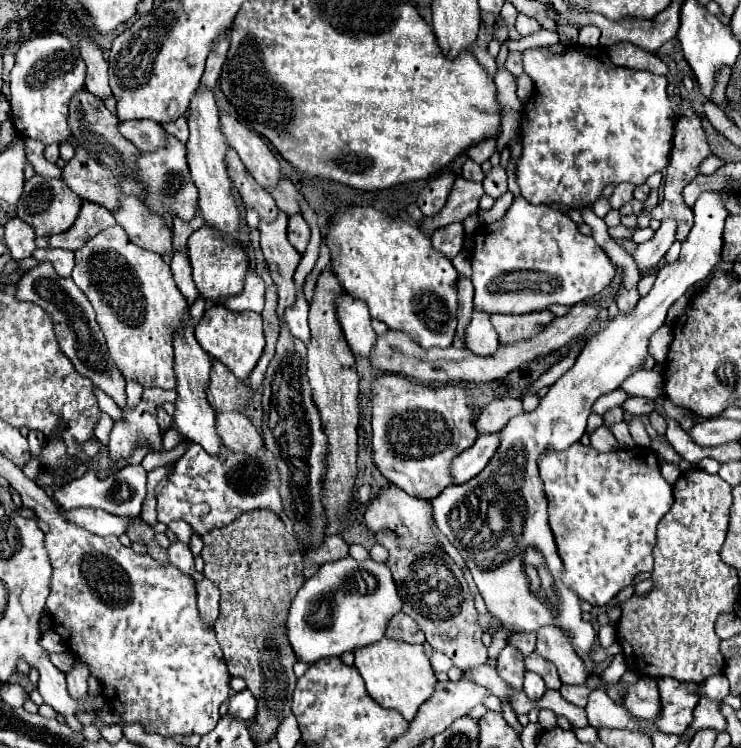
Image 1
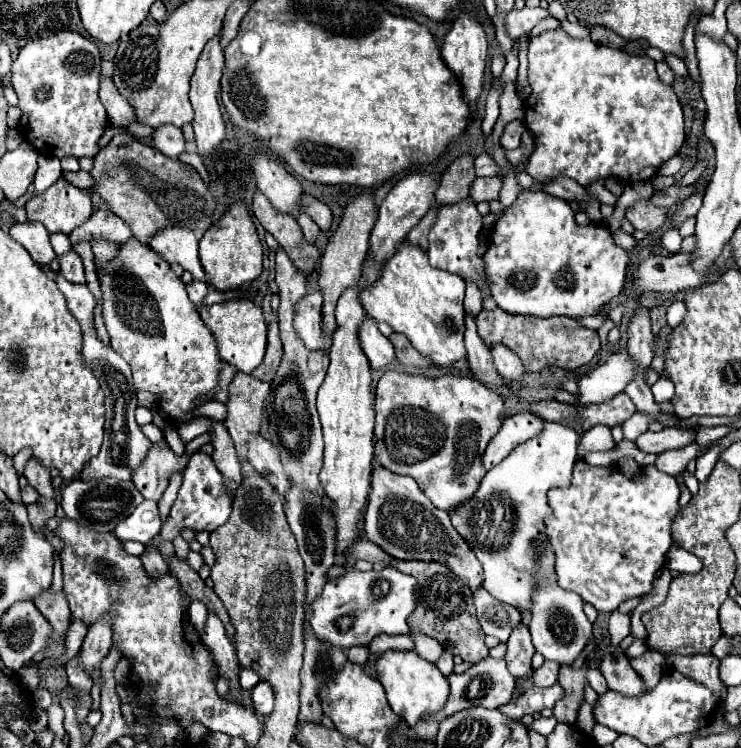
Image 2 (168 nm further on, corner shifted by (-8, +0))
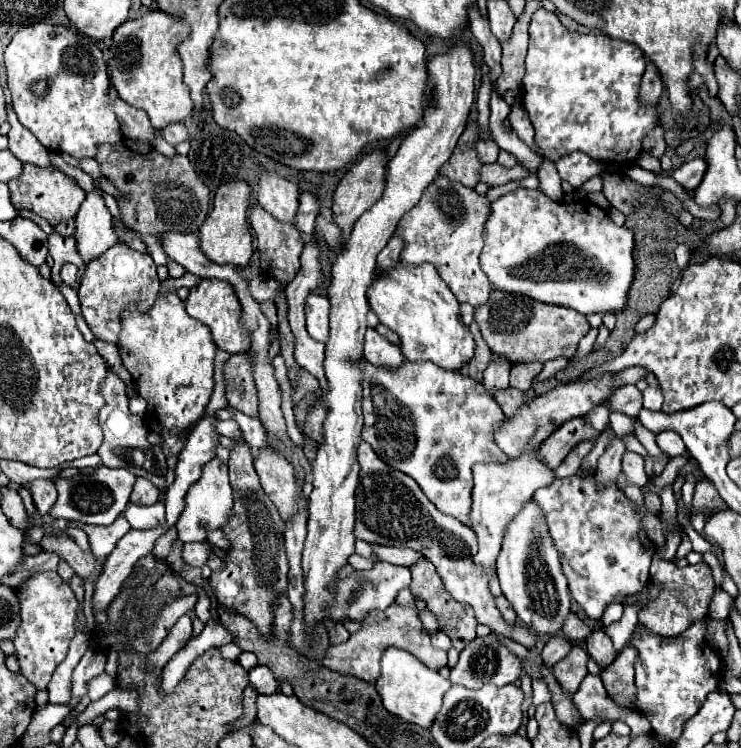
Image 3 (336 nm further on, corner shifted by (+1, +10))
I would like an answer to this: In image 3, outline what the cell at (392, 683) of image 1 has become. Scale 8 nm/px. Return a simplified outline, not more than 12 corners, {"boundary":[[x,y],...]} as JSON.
{"boundary":[[399,647],[383,653],[383,707],[431,729],[449,679]]}

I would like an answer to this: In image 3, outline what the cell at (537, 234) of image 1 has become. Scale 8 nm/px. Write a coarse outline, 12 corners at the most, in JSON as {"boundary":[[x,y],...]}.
{"boundary":[[537,189],[493,201],[493,289],[627,305],[633,231]]}

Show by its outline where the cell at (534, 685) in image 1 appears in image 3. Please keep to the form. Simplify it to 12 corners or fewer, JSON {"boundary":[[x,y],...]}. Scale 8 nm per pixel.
{"boundary":[[551,637],[541,651],[547,667],[571,651],[571,641]]}

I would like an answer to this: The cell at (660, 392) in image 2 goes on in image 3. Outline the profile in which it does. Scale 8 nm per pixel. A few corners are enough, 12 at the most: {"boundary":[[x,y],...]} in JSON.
{"boundary":[[657,387],[643,391],[643,407],[659,411],[663,405],[663,393]]}

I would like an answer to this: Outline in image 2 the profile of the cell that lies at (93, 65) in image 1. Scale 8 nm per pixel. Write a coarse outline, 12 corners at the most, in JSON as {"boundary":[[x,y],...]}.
{"boundary":[[100,73],[100,101],[112,125],[136,121],[114,81]]}

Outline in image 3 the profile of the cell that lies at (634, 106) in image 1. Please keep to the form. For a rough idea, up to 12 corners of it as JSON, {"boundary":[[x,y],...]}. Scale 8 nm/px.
{"boundary":[[539,9],[523,107],[547,159],[635,163],[645,55]]}

